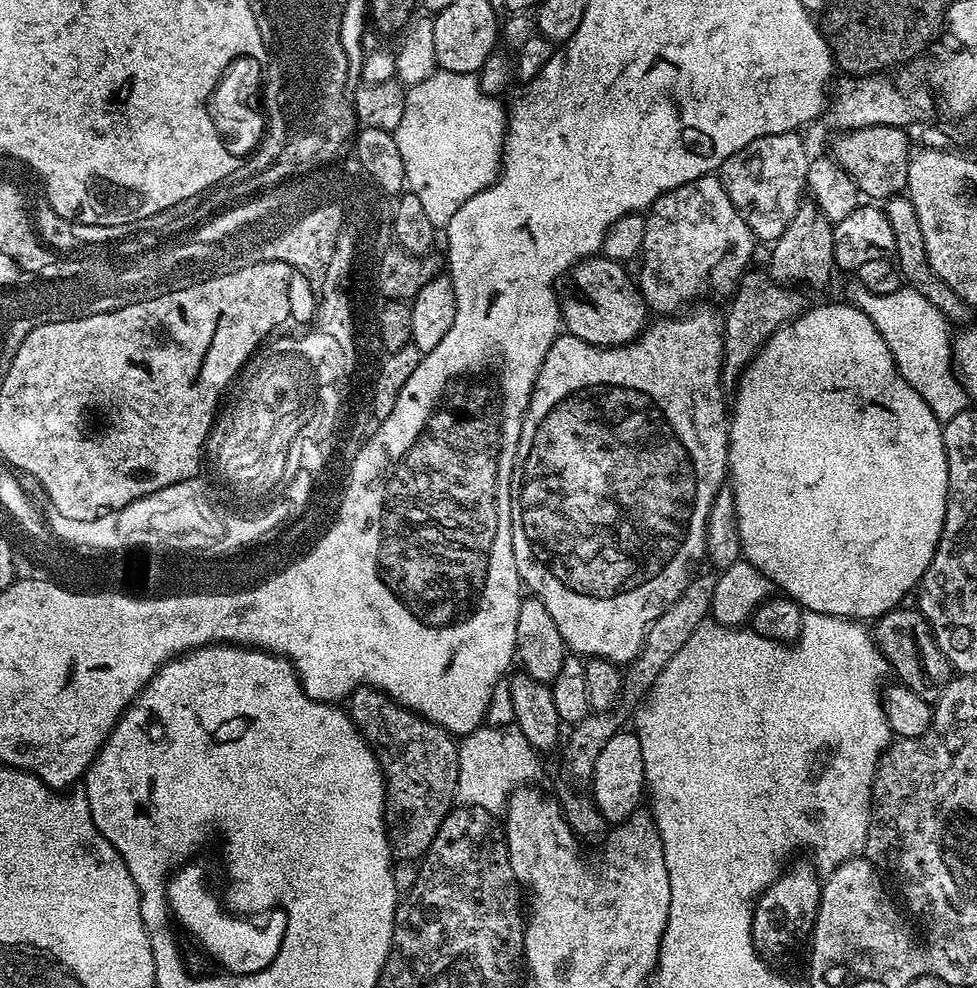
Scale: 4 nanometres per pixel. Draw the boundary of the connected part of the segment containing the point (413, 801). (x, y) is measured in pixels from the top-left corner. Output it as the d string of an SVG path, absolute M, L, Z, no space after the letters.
M356 688L347 697L346 711L363 736L365 744L372 749L372 755L384 776L384 829L388 844L397 861L419 861L434 842L442 822L452 811L456 800L456 783L460 769L460 749L452 733L439 724L431 724L425 716L404 708L380 688Z

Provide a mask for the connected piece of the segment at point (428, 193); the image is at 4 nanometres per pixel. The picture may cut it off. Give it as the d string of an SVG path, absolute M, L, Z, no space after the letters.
M437 70L422 82L411 85L404 97L402 122L398 122L395 138L402 166L406 170L406 188L422 201L430 222L438 230L447 229L450 218L474 194L489 188L500 174L504 154L506 108L495 96L487 96L480 88L479 79L470 72Z

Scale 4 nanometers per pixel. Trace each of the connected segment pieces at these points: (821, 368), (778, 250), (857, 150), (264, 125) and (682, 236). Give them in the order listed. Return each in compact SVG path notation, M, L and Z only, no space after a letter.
M845 302L845 304L820 304L817 308L811 308L809 307L807 310L801 312L795 320L789 320L787 324L783 324L764 343L764 347L750 361L734 388L734 391L736 391L736 401L733 404L731 401L730 404L730 419L728 421L728 466L726 472L730 477L730 487L734 494L734 506L738 514L738 534L742 542L742 556L743 559L752 563L758 571L764 574L770 584L779 589L783 595L789 596L791 600L797 600L800 603L801 609L809 612L817 612L818 614L844 616L847 620L855 620L857 622L872 622L884 616L890 609L901 607L903 600L900 599L908 591L909 595L919 585L922 574L926 574L926 566L930 566L930 562L934 558L934 550L940 541L947 510L948 459L946 458L946 450L944 449L944 429L942 422L930 410L930 406L926 406L926 402L922 402L918 390L914 390L914 386L910 386L910 382L906 382L906 378L902 378L902 374L898 370L898 366L894 362L894 358L890 354L886 342L878 334L878 330L870 322L870 318L866 318L866 314L861 308L856 307L851 302Z
M801 202L794 218L790 218L790 226L786 226L786 230L782 230L780 237L771 245L772 257L766 268L772 279L777 284L803 286L805 289L826 287L836 268L832 225L833 222L824 216L816 203Z
M872 125L862 129L841 131L832 137L834 138L830 155L856 183L860 194L873 201L884 202L905 191L904 183L908 173L906 157L910 152L910 141L903 127Z
M239 54L240 62L234 62L226 68L228 78L221 78L218 91L206 102L206 114L216 119L218 138L223 140L225 151L229 157L234 154L242 154L252 144L258 144L260 140L267 143L272 137L272 124L268 122L268 104L260 97L259 88L262 88L262 77L266 69L262 62L270 62L270 56L254 54Z
M709 174L694 178L659 196L644 216L644 247L638 257L638 287L644 295L644 303L653 313L676 314L696 302L691 300L696 300L715 288L721 288L725 294L731 293L740 277L749 271L751 264L748 263L751 262L752 251L756 247L756 237L750 226L746 226L742 214L738 214L734 202L730 202L730 194L726 194L719 175Z

